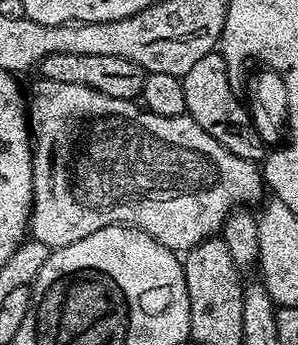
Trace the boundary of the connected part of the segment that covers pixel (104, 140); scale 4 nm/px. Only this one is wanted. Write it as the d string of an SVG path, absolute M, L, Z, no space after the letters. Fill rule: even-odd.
M38 80L34 86L34 99L31 97L28 102L28 121L34 151L34 208L30 211L28 230L34 240L48 247L76 244L76 240L84 240L84 236L92 236L92 232L100 228L124 225L148 232L148 236L160 240L160 244L164 244L172 251L185 252L205 242L207 238L215 237L225 225L226 217L230 215L231 210L250 204L246 202L263 201L264 179L259 163L240 160L240 156L232 156L232 152L228 152L224 144L216 144L216 140L212 140L212 136L208 136L208 132L204 132L204 128L200 128L200 124L196 124L196 120L192 120L186 114L175 118L156 116L131 100L104 96L104 92L96 92L84 84L60 84ZM50 154L57 154L58 170L50 170Z

